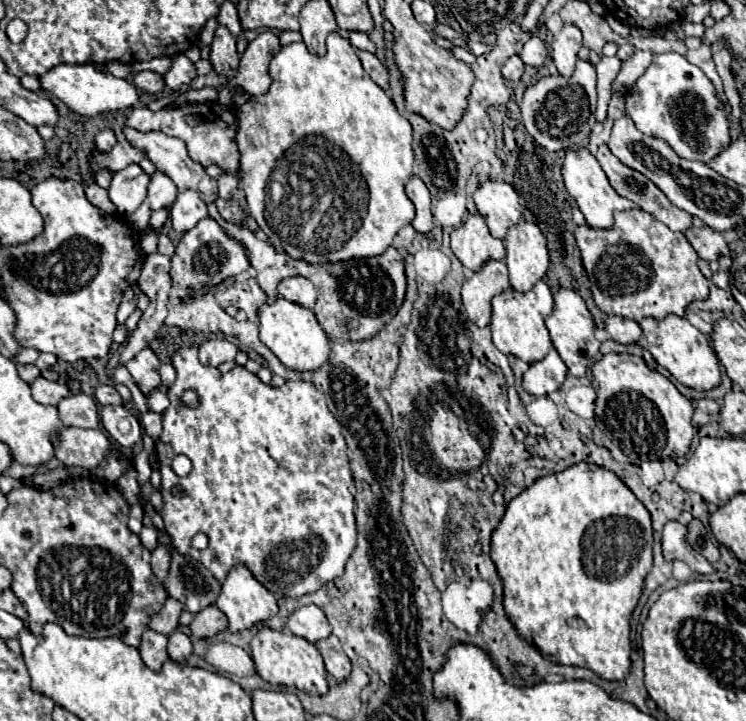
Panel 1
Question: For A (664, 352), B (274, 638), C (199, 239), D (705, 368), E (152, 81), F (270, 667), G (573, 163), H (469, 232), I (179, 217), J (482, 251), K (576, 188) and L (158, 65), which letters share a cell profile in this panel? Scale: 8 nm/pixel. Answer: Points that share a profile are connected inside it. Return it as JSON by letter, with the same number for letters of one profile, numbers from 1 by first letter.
{"A":1,"B":2,"C":3,"D":1,"E":4,"F":2,"G":5,"H":6,"I":7,"J":6,"K":5,"L":8}

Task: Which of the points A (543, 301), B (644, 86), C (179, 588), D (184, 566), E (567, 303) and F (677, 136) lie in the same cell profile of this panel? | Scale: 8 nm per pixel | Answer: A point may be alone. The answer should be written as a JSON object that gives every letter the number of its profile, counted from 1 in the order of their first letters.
{"A":1,"B":2,"C":3,"D":3,"E":4,"F":2}

